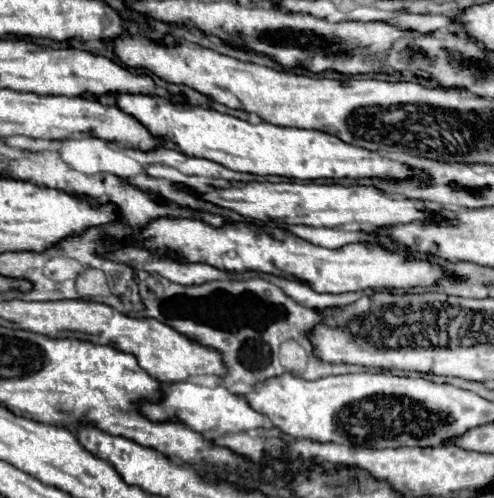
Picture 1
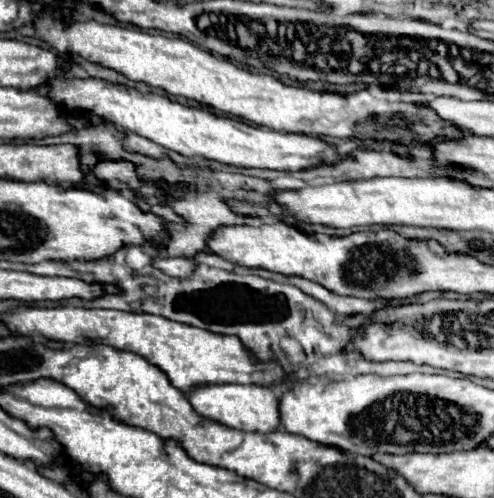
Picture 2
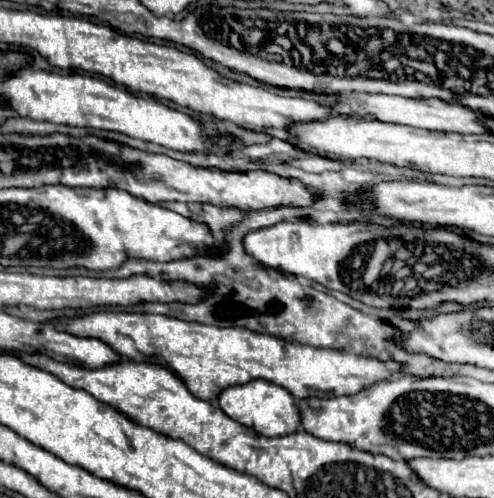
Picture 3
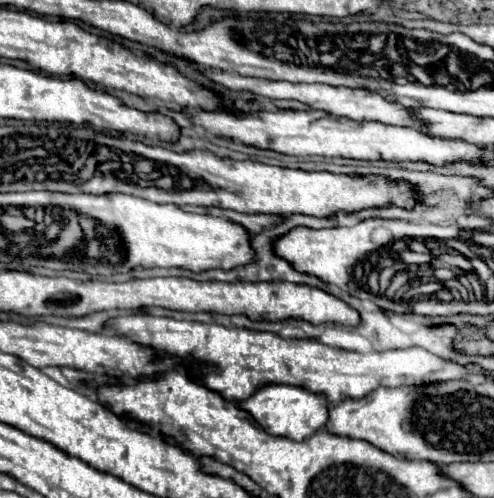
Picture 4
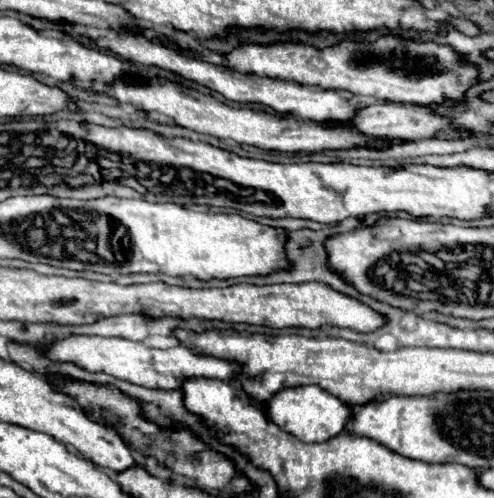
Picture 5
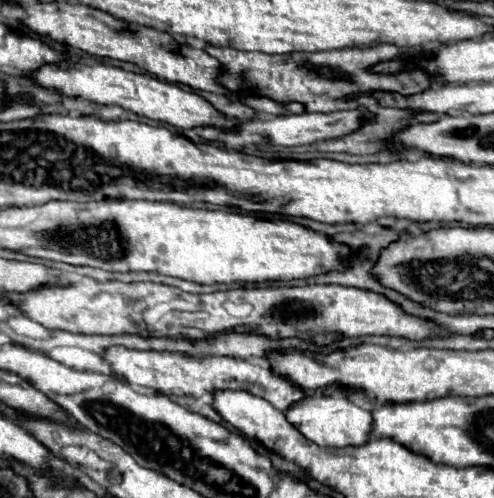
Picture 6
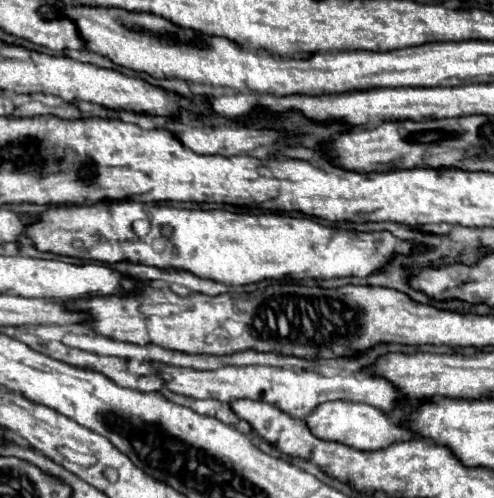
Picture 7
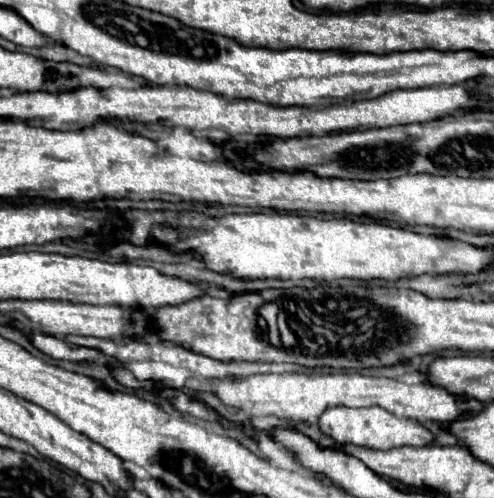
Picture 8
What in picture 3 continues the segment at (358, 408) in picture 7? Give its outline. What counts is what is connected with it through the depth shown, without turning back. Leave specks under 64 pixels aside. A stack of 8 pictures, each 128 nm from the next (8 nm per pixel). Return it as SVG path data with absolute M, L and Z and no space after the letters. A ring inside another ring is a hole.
M252 380L242 386L230 386L218 394L218 406L224 410L226 416L232 420L254 428L262 436L284 436L292 434L300 426L300 412L296 408L296 402L292 394L272 382L266 380Z

